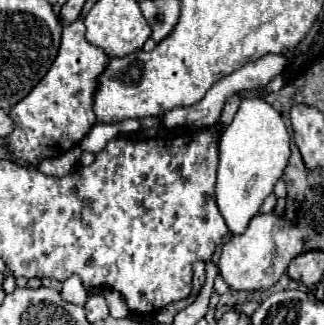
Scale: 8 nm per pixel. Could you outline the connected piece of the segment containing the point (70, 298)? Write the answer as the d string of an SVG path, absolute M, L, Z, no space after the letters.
M70 276L68 280L64 280L62 298L66 302L76 304L76 306L84 306L86 304L86 298L88 298L88 290L84 288L84 284L82 284L82 280L78 276Z

